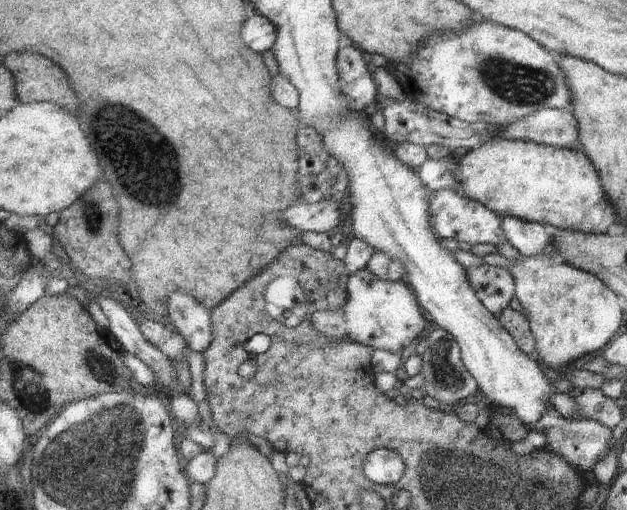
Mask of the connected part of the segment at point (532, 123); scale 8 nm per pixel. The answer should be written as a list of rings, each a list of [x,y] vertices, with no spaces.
[[[539,109],[524,119],[519,119],[508,125],[497,125],[500,132],[496,135],[498,139],[531,141],[538,145],[551,145],[555,148],[579,150],[580,144],[577,140],[577,123],[571,112],[559,109]]]

